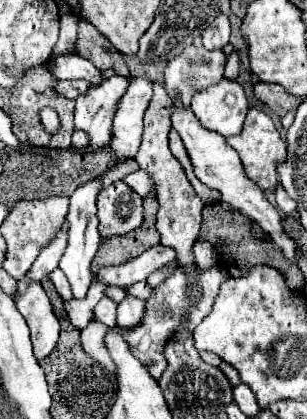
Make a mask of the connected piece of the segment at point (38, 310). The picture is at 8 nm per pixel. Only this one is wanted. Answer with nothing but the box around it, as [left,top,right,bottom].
[16,282,60,360]

